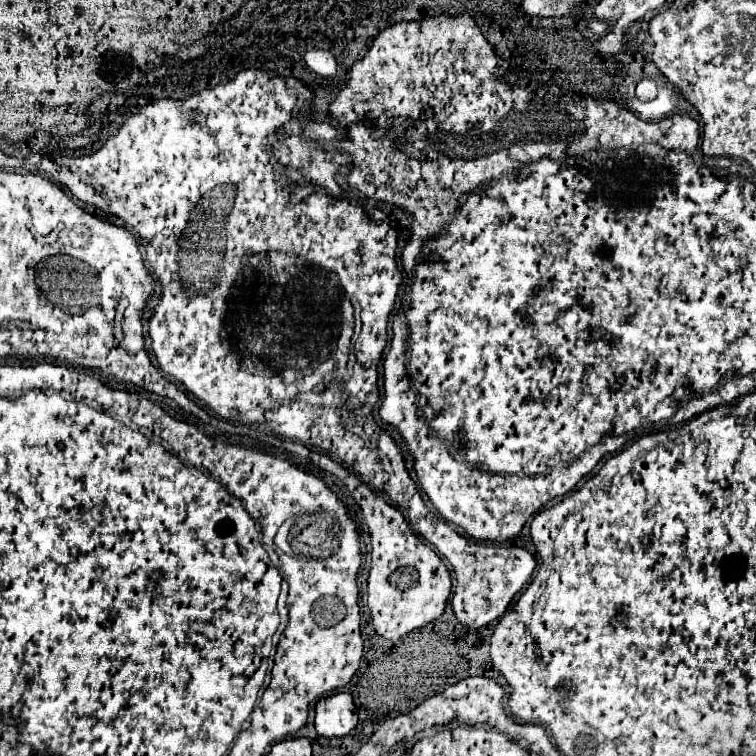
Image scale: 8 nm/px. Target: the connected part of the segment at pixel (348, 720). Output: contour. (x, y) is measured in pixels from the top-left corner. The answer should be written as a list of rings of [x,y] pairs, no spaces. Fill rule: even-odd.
[[[348,692],[330,694],[316,702],[314,726],[318,736],[346,736],[358,722],[358,712]]]

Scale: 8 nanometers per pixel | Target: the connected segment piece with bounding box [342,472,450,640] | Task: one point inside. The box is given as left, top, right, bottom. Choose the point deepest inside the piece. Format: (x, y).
(408, 586)

